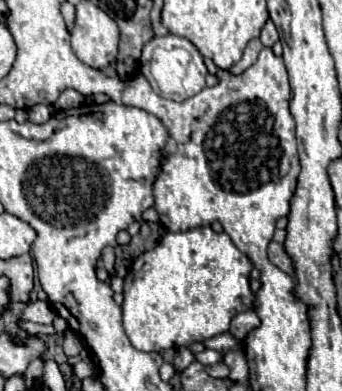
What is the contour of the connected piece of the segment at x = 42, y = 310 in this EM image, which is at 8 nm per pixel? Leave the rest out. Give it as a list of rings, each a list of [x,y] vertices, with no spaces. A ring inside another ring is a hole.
[[[41,300],[31,302],[31,304],[25,308],[25,312],[23,312],[23,318],[25,318],[25,320],[29,320],[29,312],[33,312],[33,322],[37,322],[37,324],[51,324],[53,318],[55,318],[53,308],[51,308],[47,302],[41,302]]]

